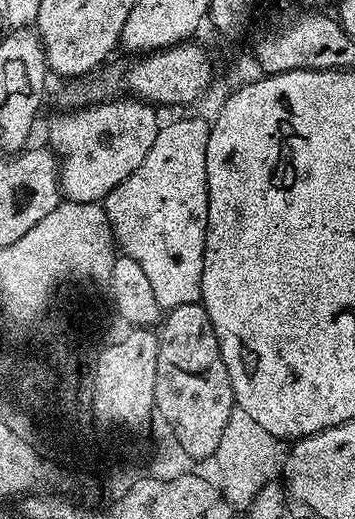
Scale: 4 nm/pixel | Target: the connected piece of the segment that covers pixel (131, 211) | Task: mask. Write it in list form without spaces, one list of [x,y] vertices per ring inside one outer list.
[[[176,119],[160,128],[142,165],[103,199],[115,246],[142,265],[161,309],[200,302],[208,224],[206,141],[210,123]]]

